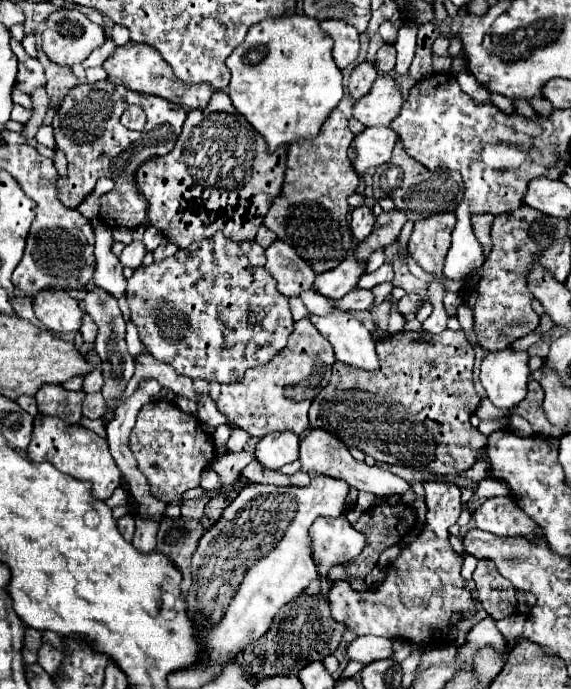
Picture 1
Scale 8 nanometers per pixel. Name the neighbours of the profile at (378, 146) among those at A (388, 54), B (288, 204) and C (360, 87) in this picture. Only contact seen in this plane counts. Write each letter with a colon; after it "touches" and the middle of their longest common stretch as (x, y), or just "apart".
A: apart
B: touches (354, 169)
C: apart

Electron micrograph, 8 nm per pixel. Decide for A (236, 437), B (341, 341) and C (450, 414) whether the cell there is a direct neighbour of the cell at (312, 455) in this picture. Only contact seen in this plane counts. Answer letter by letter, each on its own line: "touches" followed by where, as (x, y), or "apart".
A: apart
B: apart
C: touches (331, 433)

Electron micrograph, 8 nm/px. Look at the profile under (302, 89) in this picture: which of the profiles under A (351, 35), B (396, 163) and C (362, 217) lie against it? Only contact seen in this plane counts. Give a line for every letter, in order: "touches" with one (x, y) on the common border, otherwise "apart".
A: touches (333, 45)
B: apart
C: apart

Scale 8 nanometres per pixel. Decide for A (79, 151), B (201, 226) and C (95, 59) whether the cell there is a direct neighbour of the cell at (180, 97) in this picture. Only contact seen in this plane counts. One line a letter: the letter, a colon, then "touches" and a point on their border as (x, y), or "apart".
A: touches (153, 95)
B: touches (203, 107)
C: touches (108, 56)

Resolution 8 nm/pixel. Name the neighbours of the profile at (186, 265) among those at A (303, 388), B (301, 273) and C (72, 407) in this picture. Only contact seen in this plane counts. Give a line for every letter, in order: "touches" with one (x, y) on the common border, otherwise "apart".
A: touches (265, 363)
B: touches (275, 282)
C: apart

